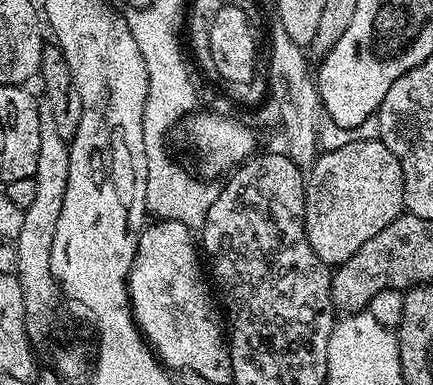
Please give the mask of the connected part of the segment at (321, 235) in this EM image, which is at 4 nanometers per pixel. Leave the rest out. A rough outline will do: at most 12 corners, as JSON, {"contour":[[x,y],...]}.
{"contour":[[379,138],[321,151],[304,185],[310,250],[345,264],[405,211]]}

